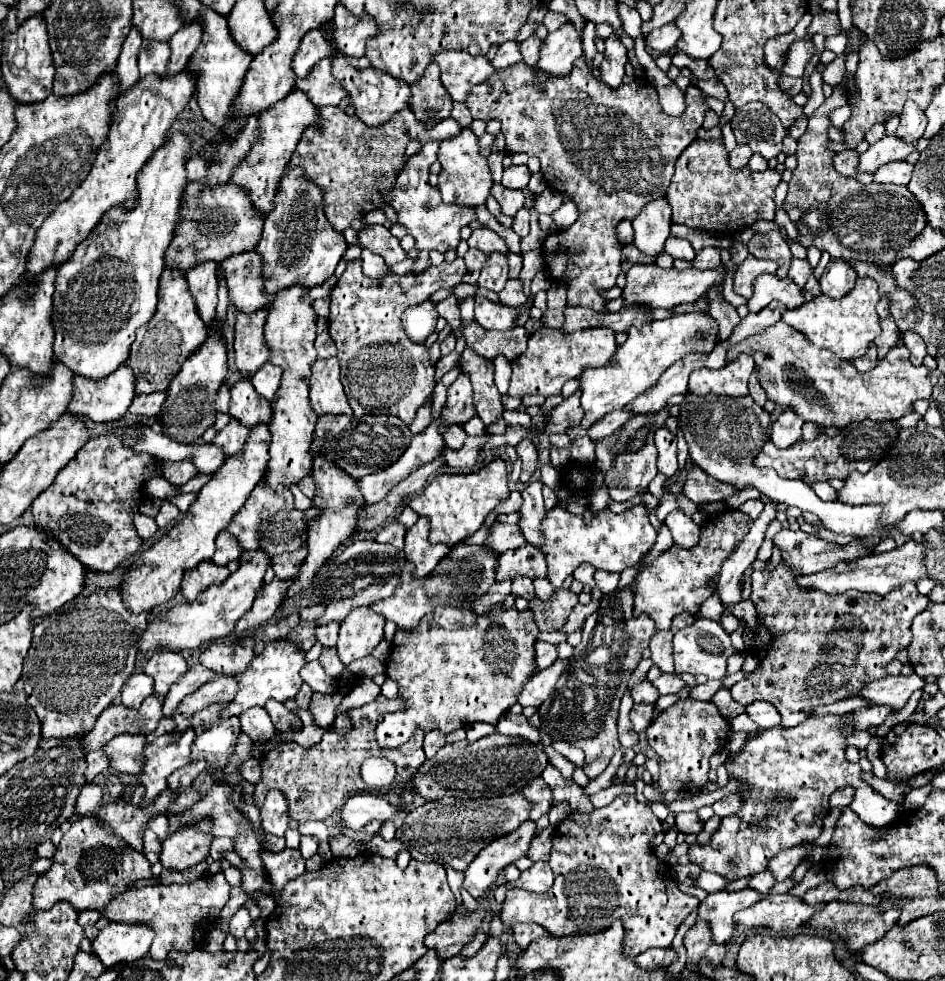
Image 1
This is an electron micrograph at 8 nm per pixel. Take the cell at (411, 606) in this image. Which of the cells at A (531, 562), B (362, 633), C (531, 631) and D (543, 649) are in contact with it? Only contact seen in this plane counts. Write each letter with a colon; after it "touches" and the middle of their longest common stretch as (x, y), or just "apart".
A: touches (496, 568)
B: touches (377, 613)
C: touches (433, 611)
D: apart

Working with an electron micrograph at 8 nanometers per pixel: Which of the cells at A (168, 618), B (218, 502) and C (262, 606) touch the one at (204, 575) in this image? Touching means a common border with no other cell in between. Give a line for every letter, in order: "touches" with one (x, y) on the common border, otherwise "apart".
A: touches (208, 587)
B: touches (189, 569)
C: apart

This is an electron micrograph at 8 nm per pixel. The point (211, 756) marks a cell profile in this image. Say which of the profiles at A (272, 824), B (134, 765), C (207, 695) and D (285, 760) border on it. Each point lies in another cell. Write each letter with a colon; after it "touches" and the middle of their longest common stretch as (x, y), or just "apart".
A: apart
B: apart
C: touches (204, 707)
D: apart

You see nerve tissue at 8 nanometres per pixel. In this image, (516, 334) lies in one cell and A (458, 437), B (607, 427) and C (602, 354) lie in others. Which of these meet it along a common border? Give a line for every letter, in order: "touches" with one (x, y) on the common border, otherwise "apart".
A: apart
B: apart
C: touches (524, 350)

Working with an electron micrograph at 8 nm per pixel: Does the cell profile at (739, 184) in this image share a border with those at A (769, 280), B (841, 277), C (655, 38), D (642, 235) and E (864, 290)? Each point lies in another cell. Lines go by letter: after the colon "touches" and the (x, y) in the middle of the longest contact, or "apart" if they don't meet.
A: apart
B: apart
C: apart
D: touches (669, 207)
E: apart

